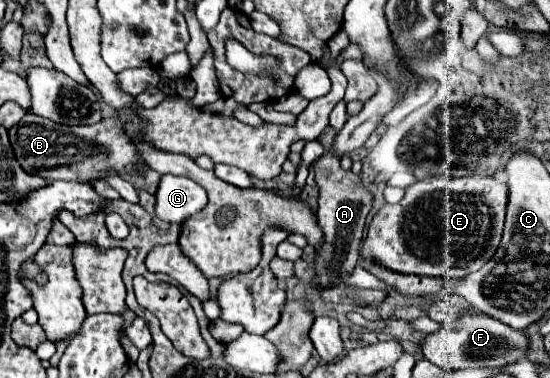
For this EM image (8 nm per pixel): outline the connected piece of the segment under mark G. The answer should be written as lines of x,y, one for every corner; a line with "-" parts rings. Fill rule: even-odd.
163,175
155,193
155,215
165,223
185,223
207,205
207,191
189,177

